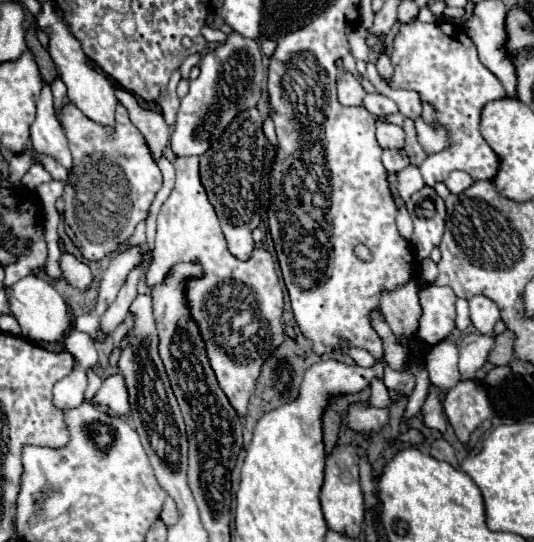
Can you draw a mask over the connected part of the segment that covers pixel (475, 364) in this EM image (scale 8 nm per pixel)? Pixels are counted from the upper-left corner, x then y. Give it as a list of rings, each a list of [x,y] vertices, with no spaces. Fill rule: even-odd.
[[[498,320],[494,326],[492,334],[464,334],[462,344],[458,346],[460,350],[460,360],[458,360],[458,370],[460,370],[460,380],[472,380],[476,370],[480,370],[486,360],[490,350],[494,348],[494,340],[498,334],[506,330],[504,320]]]

